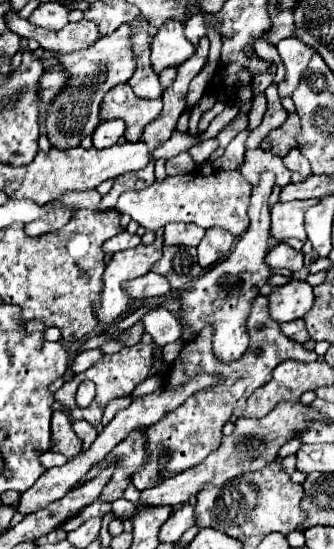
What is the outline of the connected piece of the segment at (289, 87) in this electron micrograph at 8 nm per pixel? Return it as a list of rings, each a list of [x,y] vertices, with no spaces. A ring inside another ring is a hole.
[[[286,38],[286,40],[278,42],[276,48],[278,48],[280,58],[282,58],[284,66],[286,66],[286,76],[278,84],[278,90],[280,90],[280,96],[290,96],[296,90],[308,62],[310,62],[310,58],[314,54],[314,50],[310,50],[310,46],[302,44],[296,38]]]

